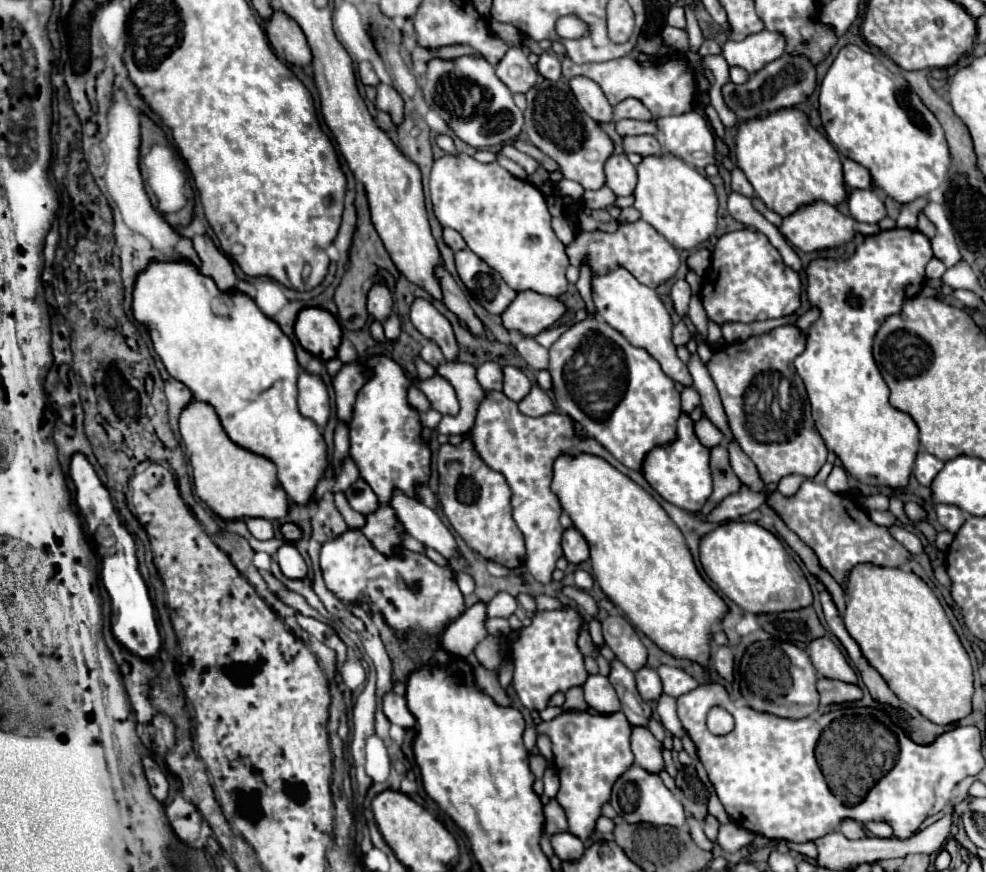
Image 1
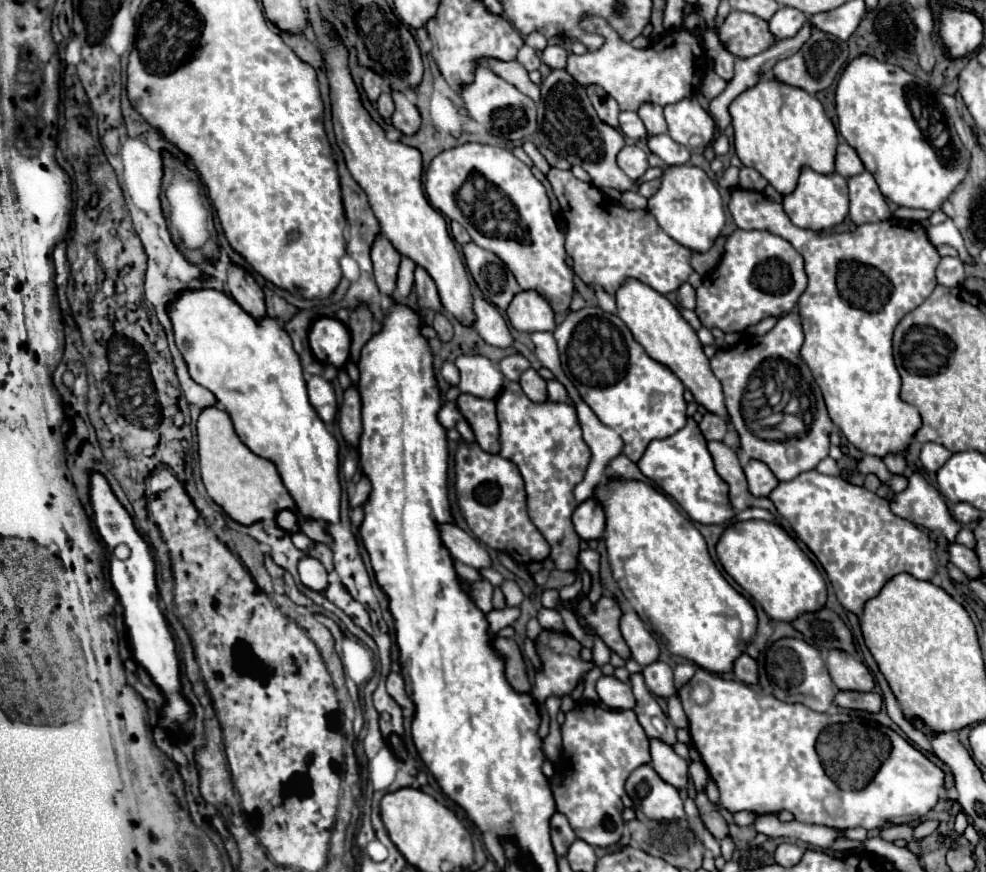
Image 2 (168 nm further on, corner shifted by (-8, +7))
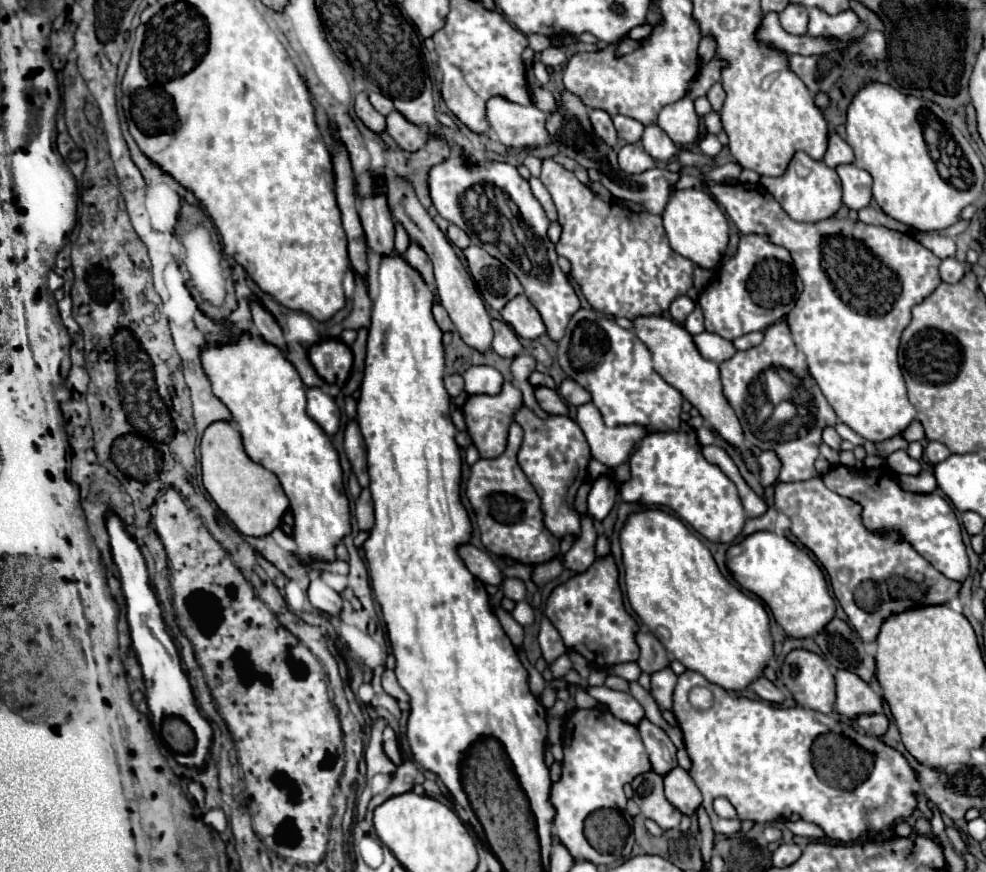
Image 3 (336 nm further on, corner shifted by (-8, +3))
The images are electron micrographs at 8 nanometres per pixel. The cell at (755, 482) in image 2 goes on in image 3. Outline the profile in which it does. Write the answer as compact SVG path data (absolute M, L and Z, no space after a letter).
M762 451L758 455L758 463L760 463L760 473L758 473L758 479L764 487L772 485L776 479L778 479L778 471L782 467L778 455L774 455L774 451Z

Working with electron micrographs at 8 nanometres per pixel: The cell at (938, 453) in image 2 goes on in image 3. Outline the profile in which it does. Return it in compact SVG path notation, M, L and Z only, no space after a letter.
M930 441L930 443L926 445L924 453L926 453L926 457L928 457L928 461L930 461L932 465L936 465L936 463L944 461L944 459L950 455L948 447L946 447L946 445L942 445L942 443L938 443L938 441Z

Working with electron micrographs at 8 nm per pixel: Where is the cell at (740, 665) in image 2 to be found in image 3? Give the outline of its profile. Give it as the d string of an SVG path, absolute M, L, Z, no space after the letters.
M760 677L760 679L756 679L752 685L750 685L758 695L760 695L760 699L764 699L764 701L770 701L770 703L784 703L784 693L774 685L774 683L770 683L766 677Z

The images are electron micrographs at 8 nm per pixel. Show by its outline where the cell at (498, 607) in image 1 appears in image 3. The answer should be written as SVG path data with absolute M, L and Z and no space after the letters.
M506 577L502 583L502 591L504 591L504 597L512 601L522 601L526 597L526 585L518 577Z

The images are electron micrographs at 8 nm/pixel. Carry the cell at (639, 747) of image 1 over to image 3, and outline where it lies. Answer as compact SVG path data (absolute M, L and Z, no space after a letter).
M676 767L664 777L666 787L666 799L678 807L682 815L694 815L696 809L702 805L702 793L698 791L696 783L688 775L688 771Z

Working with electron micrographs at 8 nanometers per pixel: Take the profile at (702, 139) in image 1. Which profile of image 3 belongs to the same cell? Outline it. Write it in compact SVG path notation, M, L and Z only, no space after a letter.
M684 97L672 105L666 105L660 111L658 127L676 143L676 145L688 145L698 141L698 115L694 111L692 99Z

